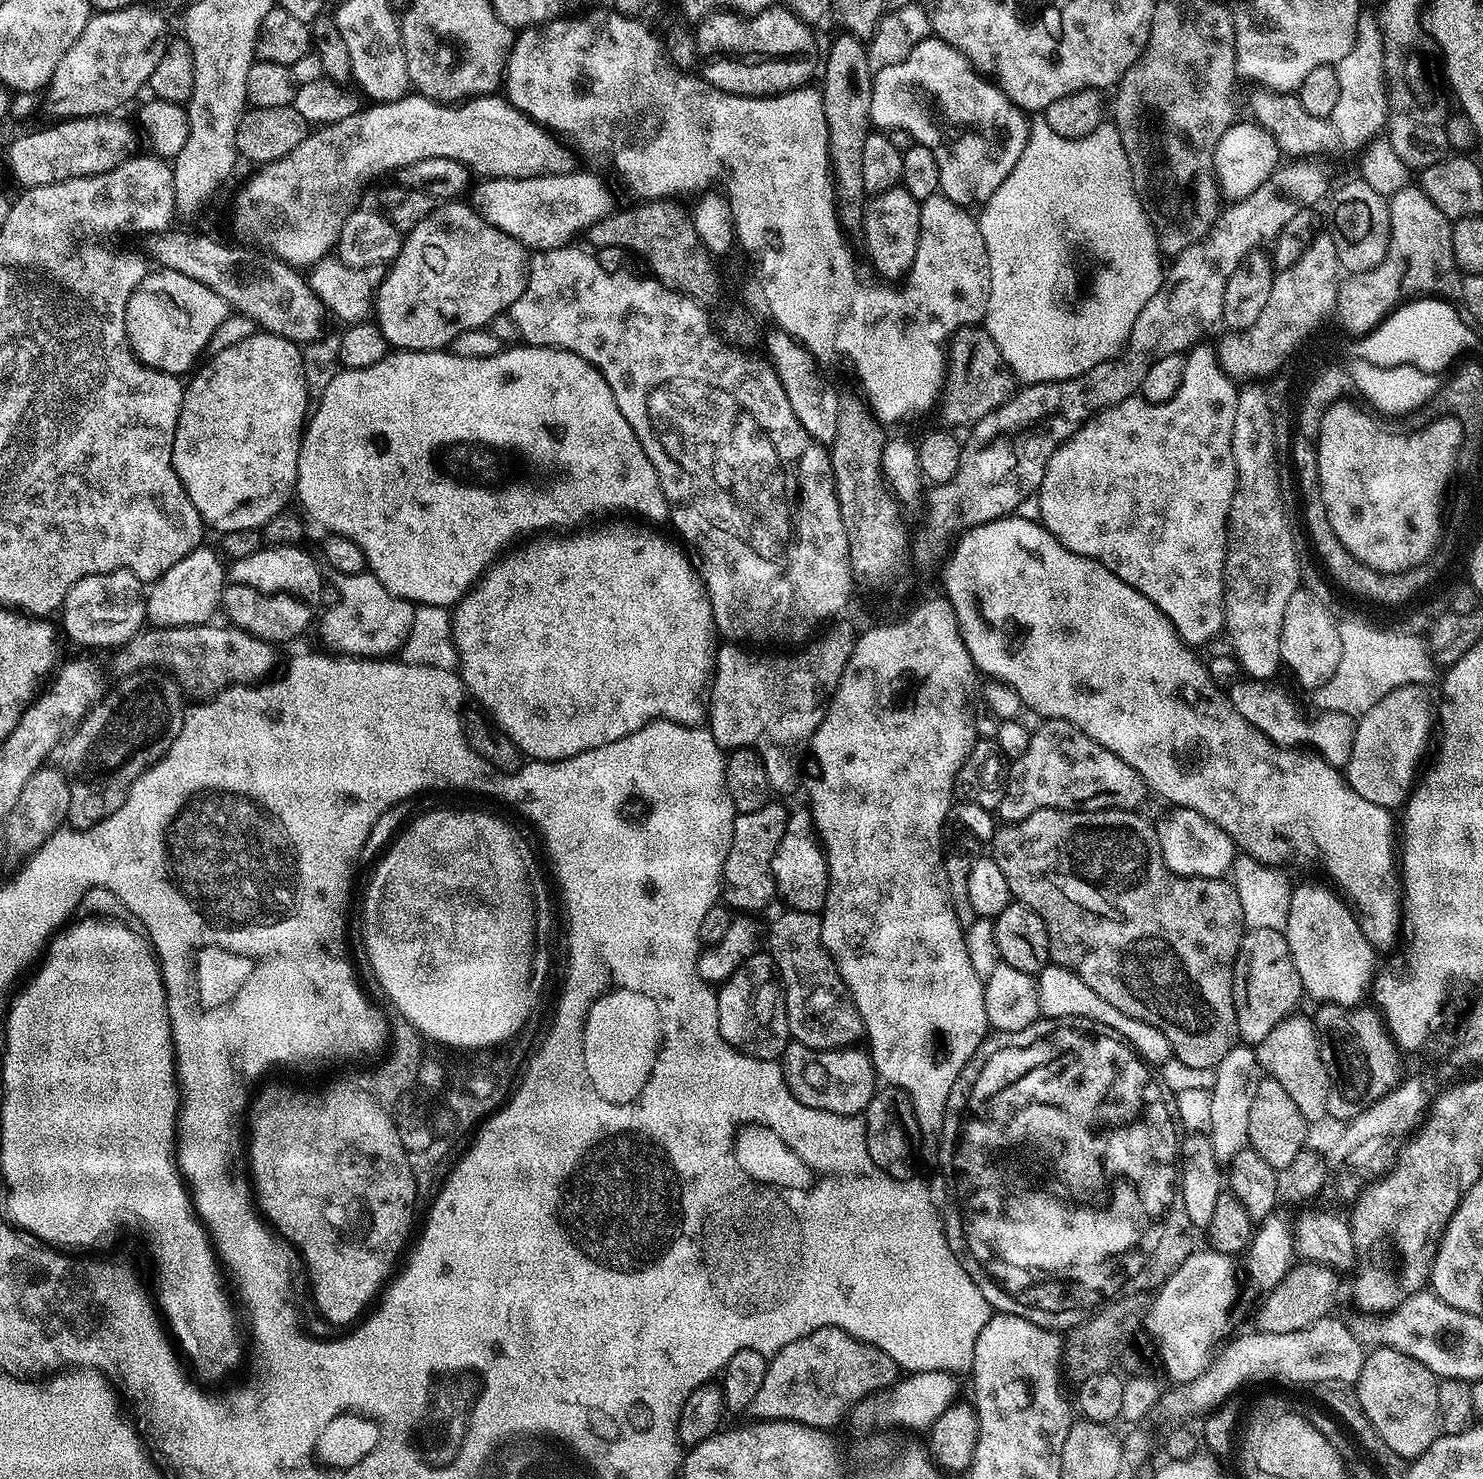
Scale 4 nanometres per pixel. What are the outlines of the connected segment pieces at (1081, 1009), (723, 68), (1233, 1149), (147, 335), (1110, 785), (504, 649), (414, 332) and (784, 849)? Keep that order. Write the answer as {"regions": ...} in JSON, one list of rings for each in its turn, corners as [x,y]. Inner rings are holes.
{"regions":[[[[1049,966],[1043,968],[1036,981],[1038,986],[1038,1002],[1040,1003],[1040,1015],[1044,1018],[1090,1018],[1094,1022],[1102,1022],[1102,1026],[1110,1026],[1110,1030],[1117,1032],[1124,1041],[1135,1050],[1141,1060],[1149,1066],[1162,1066],[1166,1061],[1173,1059],[1170,1042],[1166,1042],[1166,1034],[1138,1018],[1130,1018],[1118,1010],[1118,1006],[1110,1006],[1106,998],[1094,994],[1078,974],[1074,974],[1068,968]]],[[[787,6],[767,8],[747,18],[731,10],[717,10],[709,12],[697,24],[700,25],[695,25],[694,33],[697,57],[702,61],[702,66],[704,62],[702,78],[732,96],[778,96],[782,92],[805,87],[815,72],[817,75],[822,52],[821,49],[820,52],[816,49],[816,40],[812,37],[813,29],[797,18]]],[[[1237,1046],[1231,1048],[1215,1066],[1216,1077],[1214,1086],[1210,1089],[1210,1095],[1207,1097],[1210,1118],[1206,1122],[1207,1127],[1212,1127],[1212,1132],[1207,1133],[1208,1141],[1214,1146],[1214,1158],[1221,1162],[1227,1162],[1238,1154],[1238,1150],[1249,1147],[1248,1131],[1250,1130],[1250,1106],[1254,1103],[1254,1094],[1258,1091],[1258,1082],[1262,1079],[1262,1069],[1258,1058],[1256,1057],[1255,1047]]],[[[160,268],[149,271],[134,294],[130,294],[130,302],[126,306],[126,332],[132,350],[141,362],[158,372],[180,376],[197,367],[199,356],[204,350],[206,352],[211,339],[228,321],[229,315],[227,301],[210,286],[188,278],[178,270]]],[[[1045,719],[1041,728],[1032,734],[1030,746],[1026,746],[1026,754],[1022,758],[1011,761],[1008,769],[1008,782],[1004,785],[1002,802],[998,809],[1001,821],[1016,824],[1019,820],[1030,818],[1034,810],[1046,810],[1057,808],[1067,812],[1096,812],[1100,808],[1126,808],[1136,810],[1143,805],[1150,789],[1143,778],[1118,754],[1106,750],[1094,738],[1090,738],[1078,726],[1074,726],[1065,720]]],[[[612,528],[609,532],[562,540],[544,539],[548,538],[537,539],[540,541],[530,545],[525,552],[518,552],[493,565],[472,591],[455,605],[453,636],[460,654],[458,675],[471,699],[473,696],[481,704],[479,707],[491,717],[497,728],[516,736],[525,756],[539,760],[565,760],[591,748],[618,742],[618,738],[626,738],[626,734],[634,734],[634,730],[658,719],[699,725],[706,716],[706,693],[714,671],[714,625],[708,589],[704,587],[701,573],[694,567],[693,561],[691,564],[682,551],[664,542],[662,537],[631,532],[628,528]]],[[[464,202],[441,203],[428,217],[424,218],[413,229],[410,229],[403,237],[400,253],[396,255],[395,260],[391,261],[390,267],[384,273],[384,281],[380,283],[380,289],[376,292],[374,301],[374,323],[380,328],[386,342],[393,349],[405,352],[434,352],[447,349],[452,340],[458,338],[458,334],[475,328],[488,328],[491,320],[496,315],[507,313],[512,304],[518,302],[522,290],[526,290],[530,256],[524,245],[519,244],[517,240],[510,238],[506,233],[499,232],[497,228],[490,227],[486,221],[476,215],[467,203],[464,203],[465,205],[460,203]]],[[[807,807],[789,811],[786,830],[778,850],[774,850],[772,873],[776,883],[776,896],[784,899],[793,912],[819,913],[826,902],[828,893],[828,857],[817,835],[816,823]]]]}

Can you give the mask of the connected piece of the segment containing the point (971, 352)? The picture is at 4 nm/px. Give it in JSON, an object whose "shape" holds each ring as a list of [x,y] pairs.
{"shape":[[[982,326],[960,328],[946,348],[946,387],[942,393],[944,416],[952,424],[971,426],[1006,403],[1017,391],[1018,381],[1006,366],[994,338]]]}

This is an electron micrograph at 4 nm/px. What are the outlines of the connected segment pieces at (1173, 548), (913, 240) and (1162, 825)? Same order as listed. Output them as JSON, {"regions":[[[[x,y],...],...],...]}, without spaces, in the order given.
{"regions":[[[[1201,342],[1196,347],[1188,349],[1184,356],[1182,386],[1178,386],[1174,398],[1161,404],[1152,404],[1149,400],[1134,395],[1110,405],[1109,408],[1101,408],[1099,412],[1089,416],[1087,422],[1048,460],[1040,483],[1039,523],[1044,525],[1044,529],[1054,534],[1054,538],[1058,538],[1058,542],[1066,546],[1066,550],[1102,562],[1102,566],[1118,574],[1118,578],[1122,578],[1126,586],[1134,586],[1138,594],[1150,598],[1150,602],[1154,602],[1154,606],[1158,606],[1158,610],[1162,610],[1162,614],[1170,618],[1176,635],[1189,646],[1204,644],[1224,632],[1224,563],[1228,558],[1228,515],[1236,493],[1236,466],[1232,439],[1237,391],[1233,377],[1229,376],[1220,364],[1217,349],[1213,345],[1211,348],[1208,342]]],[[[902,186],[873,196],[863,205],[864,244],[877,274],[888,279],[885,281],[899,281],[912,269],[920,237],[920,206],[921,201],[915,200]]],[[[1169,807],[1155,821],[1154,827],[1158,834],[1158,846],[1162,846],[1162,858],[1166,858],[1166,866],[1170,866],[1170,870],[1179,876],[1223,877],[1238,855],[1236,842],[1230,834],[1210,822],[1210,818],[1198,814],[1198,810]]]]}

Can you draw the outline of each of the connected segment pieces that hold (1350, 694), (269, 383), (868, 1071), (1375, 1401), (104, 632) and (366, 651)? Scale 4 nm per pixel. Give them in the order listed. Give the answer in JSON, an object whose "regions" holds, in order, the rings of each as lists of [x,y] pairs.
{"regions":[[[[1348,620],[1339,625],[1342,640],[1342,658],[1334,676],[1321,688],[1315,689],[1317,709],[1341,711],[1361,718],[1376,703],[1394,690],[1408,684],[1431,685],[1434,665],[1423,635],[1413,636],[1411,631],[1391,632],[1388,628],[1375,628],[1360,620]]],[[[260,330],[256,335],[246,338],[246,342],[238,342],[238,346],[230,346],[226,350],[215,353],[211,358],[213,360],[209,364],[201,363],[199,365],[198,371],[191,377],[193,380],[189,379],[184,389],[182,410],[178,414],[178,430],[174,434],[172,465],[190,502],[194,502],[198,514],[209,529],[217,528],[217,533],[220,534],[234,530],[250,530],[251,528],[263,529],[264,525],[270,522],[270,518],[274,518],[289,507],[288,499],[293,499],[296,491],[298,454],[300,453],[300,443],[304,437],[306,417],[310,412],[306,374],[302,370],[302,348],[292,340]]],[[[790,1042],[782,1057],[782,1067],[786,1082],[798,1102],[814,1110],[858,1116],[868,1107],[872,1095],[878,1091],[876,1067],[872,1064],[871,1055],[860,1046],[818,1050]]],[[[1373,1347],[1364,1359],[1362,1374],[1355,1385],[1356,1397],[1374,1430],[1394,1450],[1411,1462],[1441,1435],[1438,1414],[1438,1378],[1422,1362],[1393,1348]]],[[[124,568],[113,572],[90,574],[66,594],[62,605],[64,632],[84,648],[123,646],[146,624],[146,588],[142,581]]],[[[367,570],[347,577],[343,583],[339,585],[338,604],[326,612],[332,628],[320,632],[321,638],[332,647],[329,649],[336,654],[357,658],[388,658],[399,653],[414,626],[417,605],[411,600],[392,596],[390,590],[386,590],[386,586]]]]}

